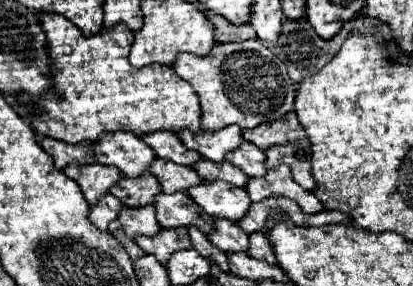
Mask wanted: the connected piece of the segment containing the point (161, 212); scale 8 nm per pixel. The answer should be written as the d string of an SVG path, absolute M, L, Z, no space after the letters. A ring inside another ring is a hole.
M158 194L154 208L162 228L196 226L204 234L214 230L212 216L204 214L204 210L200 210L200 206L196 206L188 194Z

